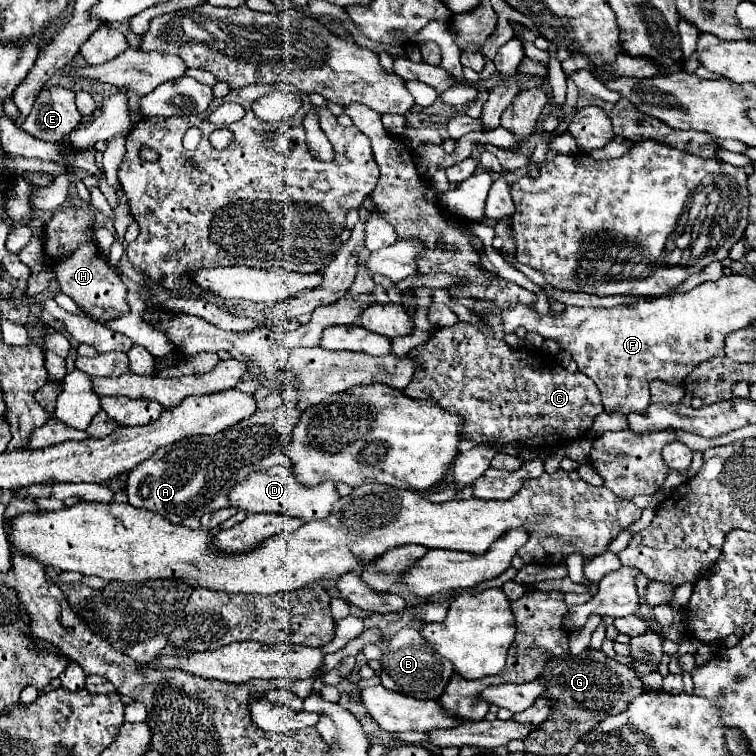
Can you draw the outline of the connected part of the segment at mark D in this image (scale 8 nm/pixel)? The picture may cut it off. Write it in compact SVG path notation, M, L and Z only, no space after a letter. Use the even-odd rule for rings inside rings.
M272 466L262 472L250 474L246 480L238 482L228 490L228 502L234 508L248 510L250 514L256 512L280 512L288 516L296 516L302 520L316 520L316 518L326 518L330 514L332 504L338 500L336 494L336 484L334 482L322 482L318 486L302 486L296 482L292 466Z

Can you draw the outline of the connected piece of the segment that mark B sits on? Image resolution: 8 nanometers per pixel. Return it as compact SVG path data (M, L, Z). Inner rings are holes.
M404 628L400 632L396 632L396 636L384 644L384 654L380 658L380 664L382 664L382 676L380 676L380 682L386 690L392 690L392 692L400 692L400 694L406 694L406 696L412 696L412 698L420 698L420 700L426 700L426 698L434 698L438 700L444 692L444 688L448 686L450 682L450 676L456 672L454 670L454 664L440 656L426 638L422 638L420 630L414 630L414 628Z

